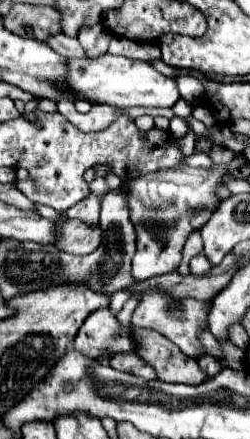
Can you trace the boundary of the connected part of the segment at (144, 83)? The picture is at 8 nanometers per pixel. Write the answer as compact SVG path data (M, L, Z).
M105 54L97 60L69 60L67 76L71 82L71 90L79 90L83 98L93 104L109 104L115 108L131 108L131 106L159 106L173 108L173 104L181 98L177 84L173 78L159 74L149 62L129 60L125 56Z

